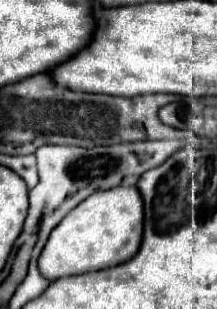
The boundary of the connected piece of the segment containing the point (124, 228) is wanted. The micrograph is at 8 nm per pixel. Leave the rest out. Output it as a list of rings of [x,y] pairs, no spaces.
[[[116,186],[106,192],[94,192],[74,210],[70,210],[70,214],[66,214],[66,218],[52,230],[42,250],[42,258],[38,260],[40,272],[46,274],[48,280],[56,280],[62,276],[118,266],[138,252],[142,226],[144,208],[136,186]]]

